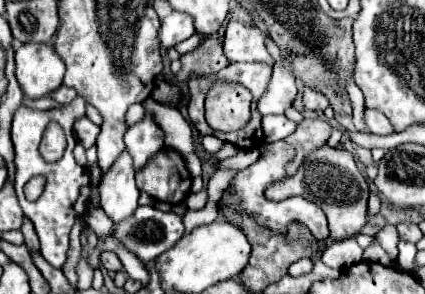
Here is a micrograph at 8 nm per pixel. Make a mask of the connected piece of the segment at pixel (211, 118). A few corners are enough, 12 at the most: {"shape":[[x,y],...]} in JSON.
{"shape":[[213,84],[205,118],[213,130],[239,130],[251,118],[251,92]]}

